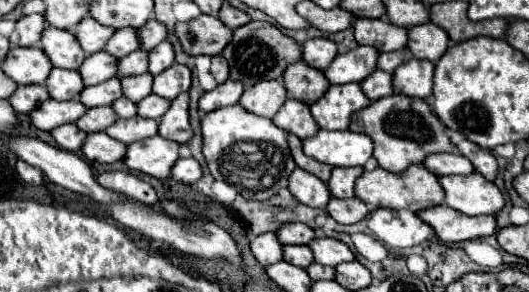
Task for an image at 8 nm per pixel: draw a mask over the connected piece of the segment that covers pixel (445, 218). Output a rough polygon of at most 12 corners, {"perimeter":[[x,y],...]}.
{"perimeter":[[446,205],[416,215],[442,243],[482,239],[494,215],[466,217]]}

